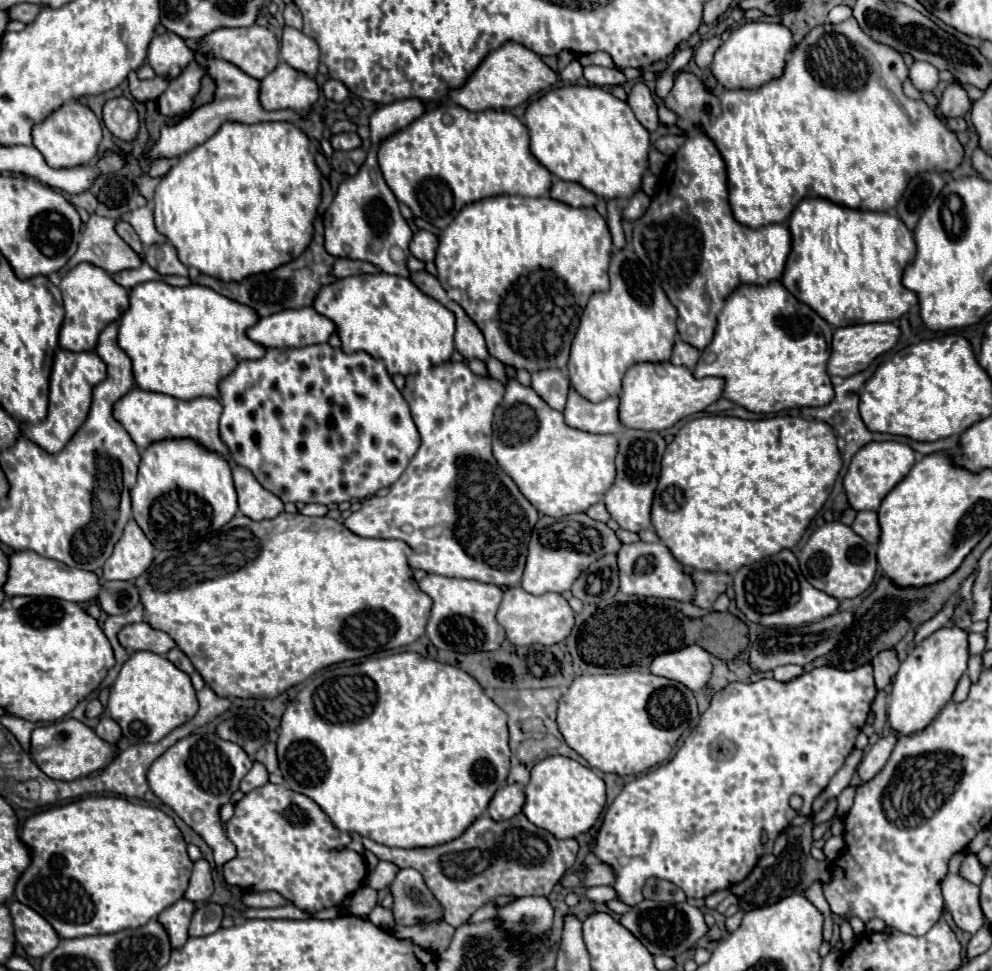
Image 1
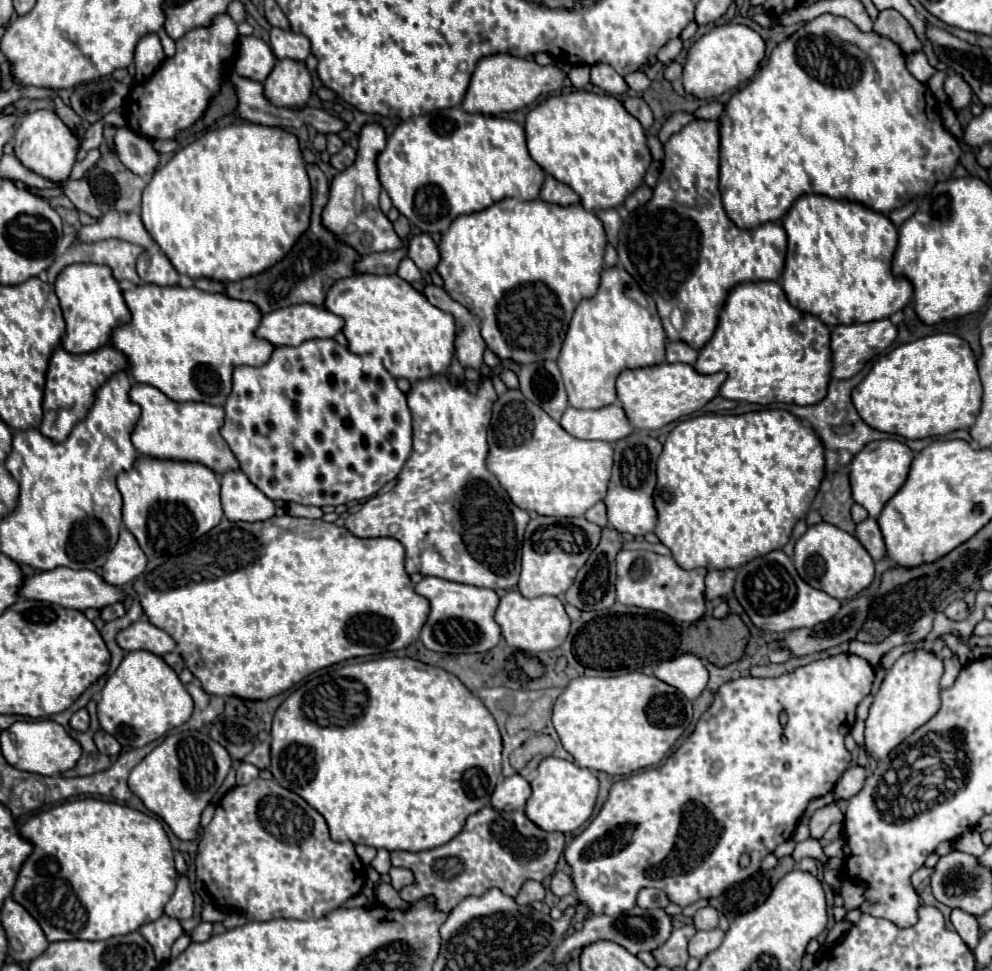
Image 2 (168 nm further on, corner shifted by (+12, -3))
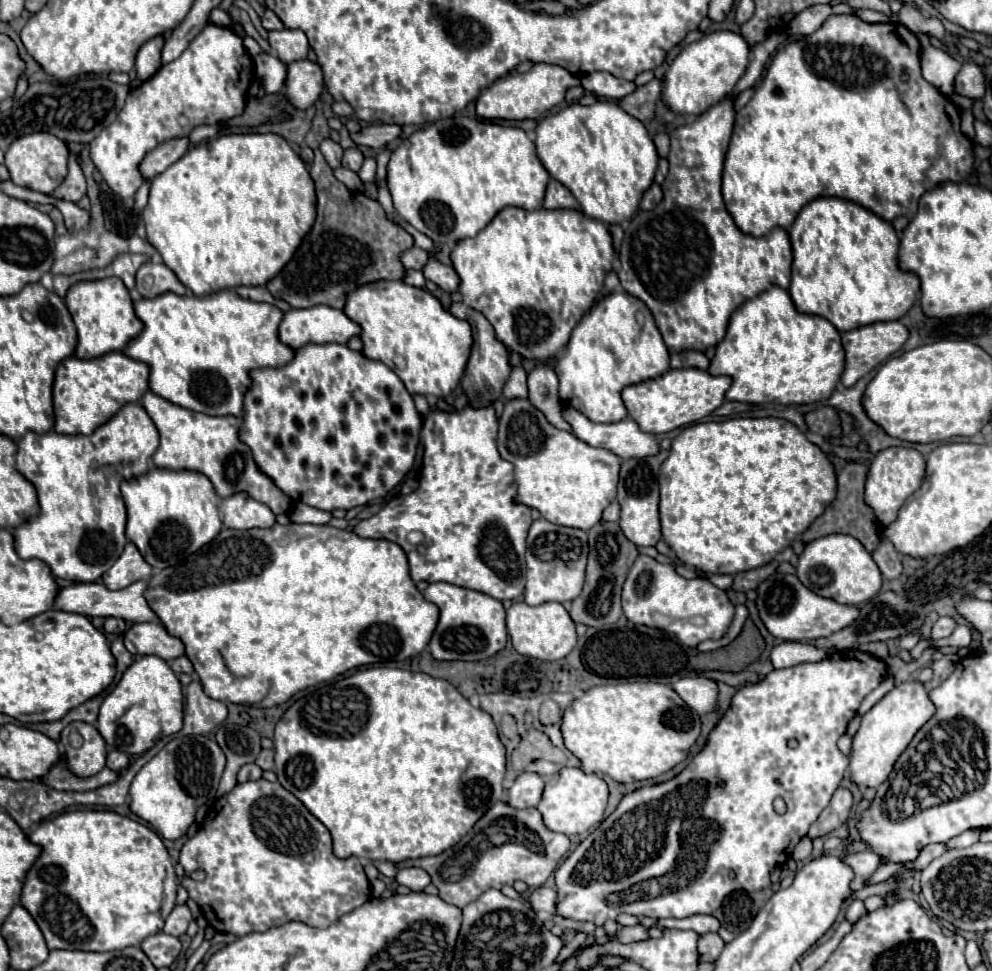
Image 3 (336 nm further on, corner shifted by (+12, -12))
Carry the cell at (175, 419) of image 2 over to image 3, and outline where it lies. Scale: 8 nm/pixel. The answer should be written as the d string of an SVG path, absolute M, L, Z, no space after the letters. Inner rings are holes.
M146 392L142 396L142 406L146 408L148 416L154 420L158 432L160 432L160 446L156 454L152 456L154 464L158 468L170 468L170 470L194 470L202 472L210 478L214 484L214 490L220 498L232 496L236 492L244 492L250 498L256 498L258 502L264 502L274 514L284 512L284 500L286 500L286 512L292 508L292 498L284 492L264 474L260 472L252 450L238 438L238 428L242 426L242 418L236 416L206 416L200 412L192 412L188 408L176 406L162 396L154 392Z

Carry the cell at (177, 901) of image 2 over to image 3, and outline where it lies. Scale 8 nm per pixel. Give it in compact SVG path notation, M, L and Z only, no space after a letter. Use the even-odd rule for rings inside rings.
M176 906L172 910L172 914L166 918L164 932L170 936L182 936L186 932L190 920L192 920L192 914L190 914L188 906Z

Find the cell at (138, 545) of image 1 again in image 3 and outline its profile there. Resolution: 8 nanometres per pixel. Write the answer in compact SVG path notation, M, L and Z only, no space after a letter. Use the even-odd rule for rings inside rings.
M128 542L124 552L120 554L120 558L102 576L102 580L110 590L122 590L138 580L148 580L150 576L152 576L152 568L148 566L148 562L144 562L144 558L136 550L136 546L132 546L132 542Z

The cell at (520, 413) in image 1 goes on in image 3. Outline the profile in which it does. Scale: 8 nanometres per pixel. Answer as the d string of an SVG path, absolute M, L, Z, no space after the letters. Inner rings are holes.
M508 400L504 406L504 414L500 418L498 432L498 452L504 460L514 464L514 478L518 484L518 502L540 510L542 518L558 526L570 526L578 530L590 530L600 522L604 508L616 498L616 484L620 472L620 458L604 448L588 446L578 440L572 432L564 432L554 428L546 416L534 408L528 400Z

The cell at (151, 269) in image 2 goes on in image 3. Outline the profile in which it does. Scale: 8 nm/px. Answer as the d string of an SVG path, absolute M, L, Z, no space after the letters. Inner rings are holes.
M146 262L136 274L136 290L144 298L156 298L166 292L186 294L186 286L178 280L178 276L166 264Z

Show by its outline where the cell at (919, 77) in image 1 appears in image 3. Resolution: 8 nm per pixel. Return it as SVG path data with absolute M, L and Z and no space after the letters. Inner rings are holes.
M928 46L922 50L920 62L922 62L922 76L930 84L942 90L942 94L952 96L955 104L961 109L970 110L972 108L974 100L960 96L954 91L954 78L962 66L954 56L950 56L946 50Z

